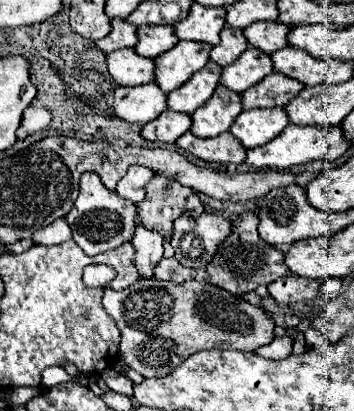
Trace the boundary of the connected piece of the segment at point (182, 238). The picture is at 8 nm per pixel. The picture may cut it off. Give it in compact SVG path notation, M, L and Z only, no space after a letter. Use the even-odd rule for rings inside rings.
M202 212L198 218L180 216L174 224L172 246L176 260L188 268L204 268L216 248L230 236L232 224L216 212Z

